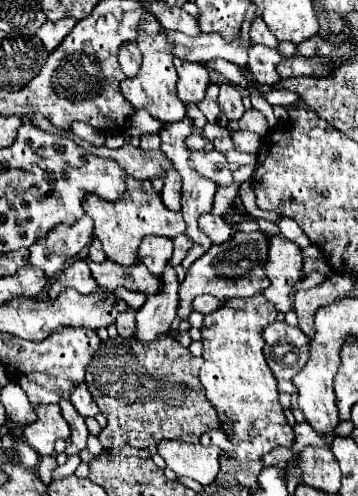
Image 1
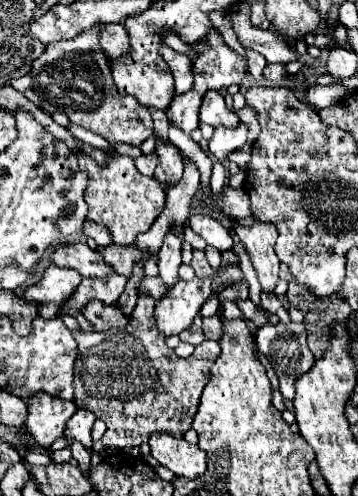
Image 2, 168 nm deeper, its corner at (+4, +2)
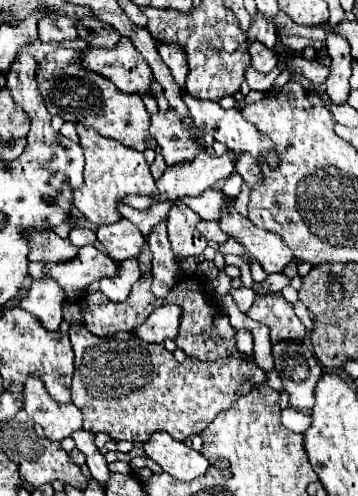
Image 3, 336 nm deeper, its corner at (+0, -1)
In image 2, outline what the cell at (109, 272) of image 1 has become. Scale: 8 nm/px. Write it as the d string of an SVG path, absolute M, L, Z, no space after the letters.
M62 242L54 246L50 260L60 268L72 268L88 278L108 278L114 274L112 268L104 264L102 256L90 250L86 242Z

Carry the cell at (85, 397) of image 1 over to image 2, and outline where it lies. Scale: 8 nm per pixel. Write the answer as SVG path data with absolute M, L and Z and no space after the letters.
M76 410L76 414L68 420L66 424L66 440L68 442L80 442L82 446L86 446L86 450L92 452L92 424L94 424L94 414L86 412L86 410Z

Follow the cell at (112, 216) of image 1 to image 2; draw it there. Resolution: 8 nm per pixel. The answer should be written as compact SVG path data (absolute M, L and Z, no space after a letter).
M114 148L106 150L108 162L100 166L96 160L78 150L78 164L88 174L88 188L84 200L88 204L88 220L106 224L116 244L132 244L140 232L146 232L158 214L164 210L166 192L158 180L142 176L134 166L134 158L116 154Z

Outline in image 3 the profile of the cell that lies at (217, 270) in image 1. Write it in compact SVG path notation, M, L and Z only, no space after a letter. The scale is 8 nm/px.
M170 303L170 305L158 305L152 315L138 327L134 333L146 343L164 343L166 339L176 339L180 329L180 317L182 307Z

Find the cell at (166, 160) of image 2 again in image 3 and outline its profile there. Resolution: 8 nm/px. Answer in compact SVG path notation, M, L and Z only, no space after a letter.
M172 109L166 115L158 113L152 117L150 135L158 141L168 167L190 163L190 159L200 153L200 149L190 141L188 131L182 127Z

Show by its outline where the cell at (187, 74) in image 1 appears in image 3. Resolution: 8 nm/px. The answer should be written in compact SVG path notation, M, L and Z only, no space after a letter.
M160 43L160 45L158 45L158 53L160 53L162 61L170 67L174 81L176 81L180 87L184 87L184 83L186 83L186 73L188 73L184 51L182 51L178 45Z

